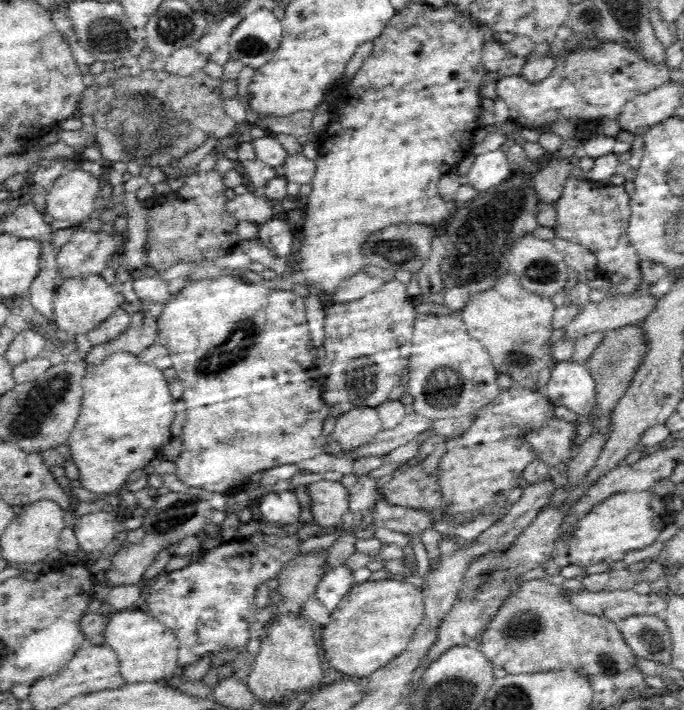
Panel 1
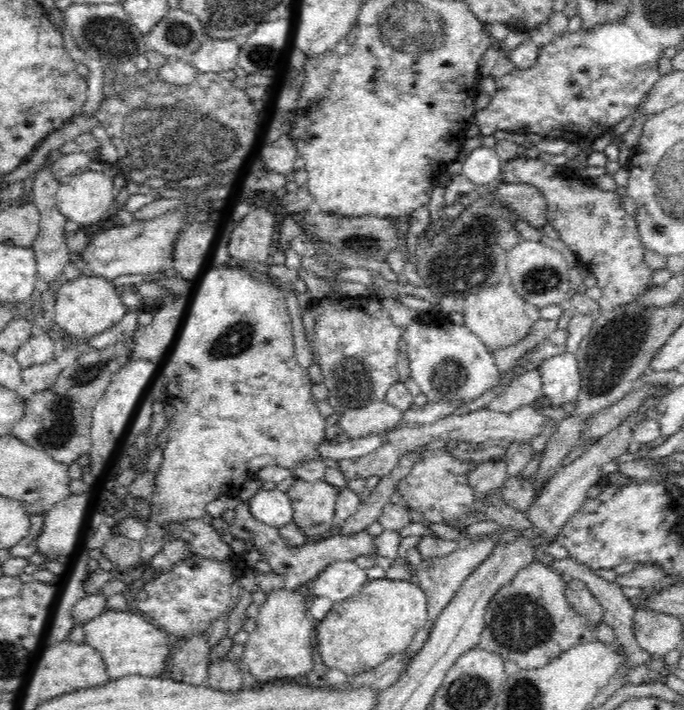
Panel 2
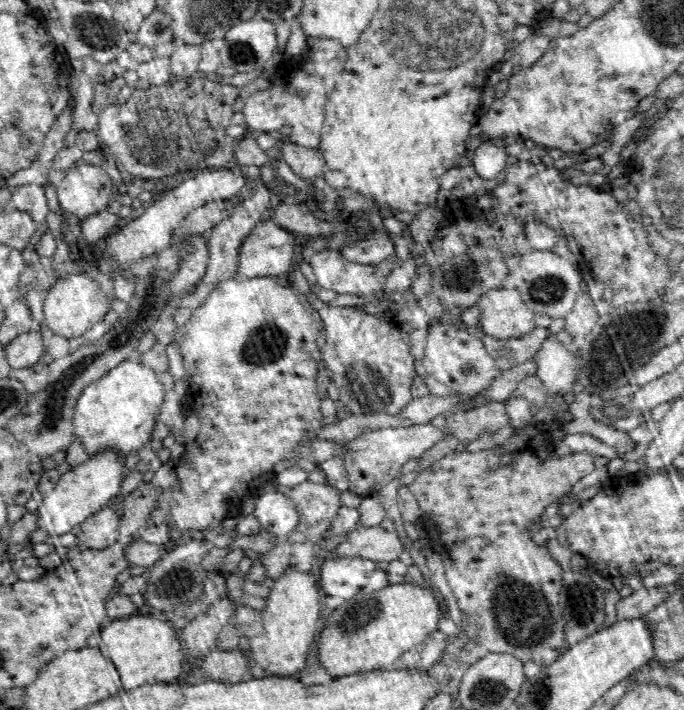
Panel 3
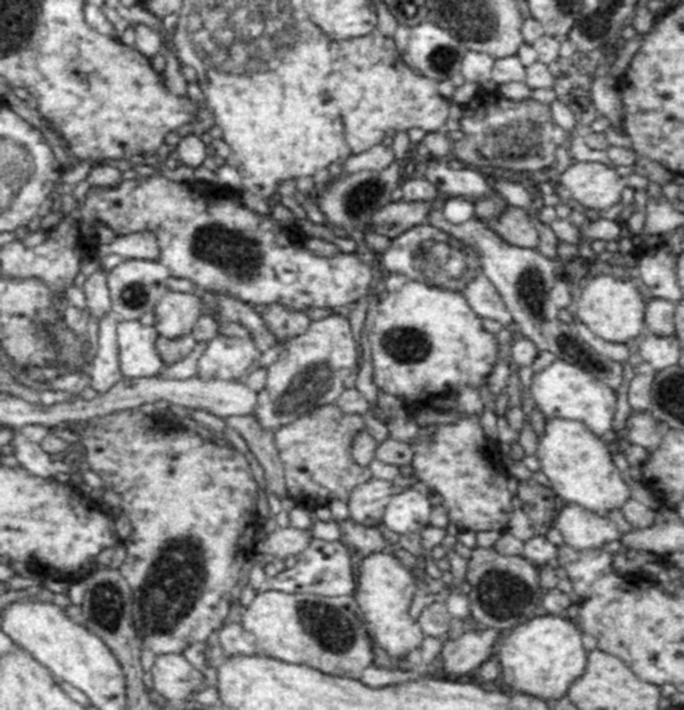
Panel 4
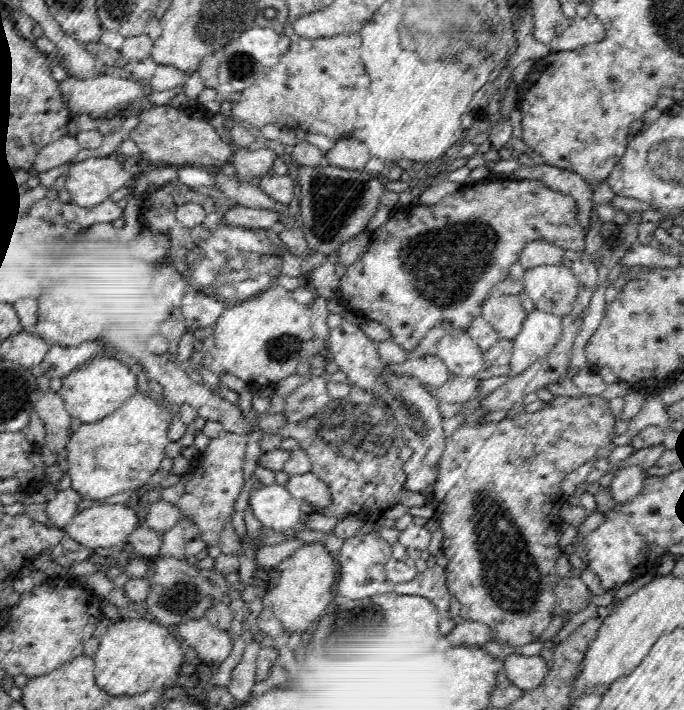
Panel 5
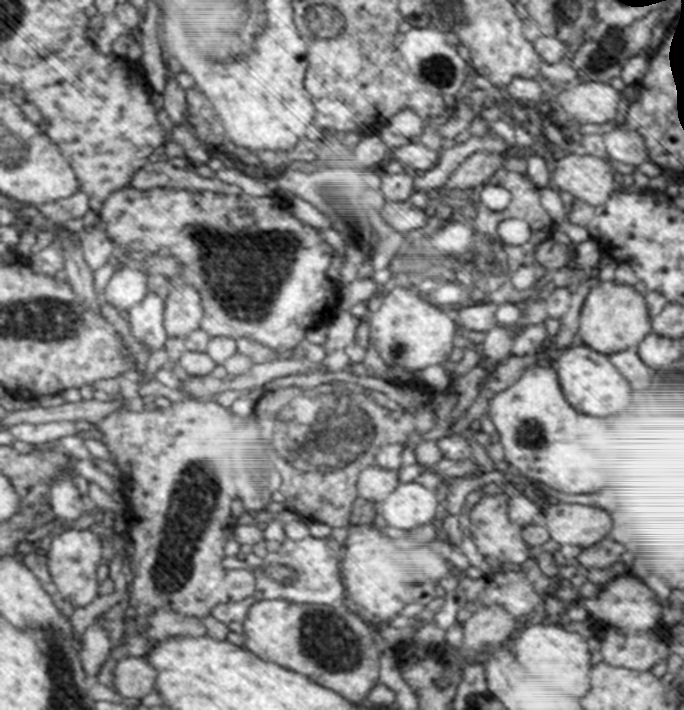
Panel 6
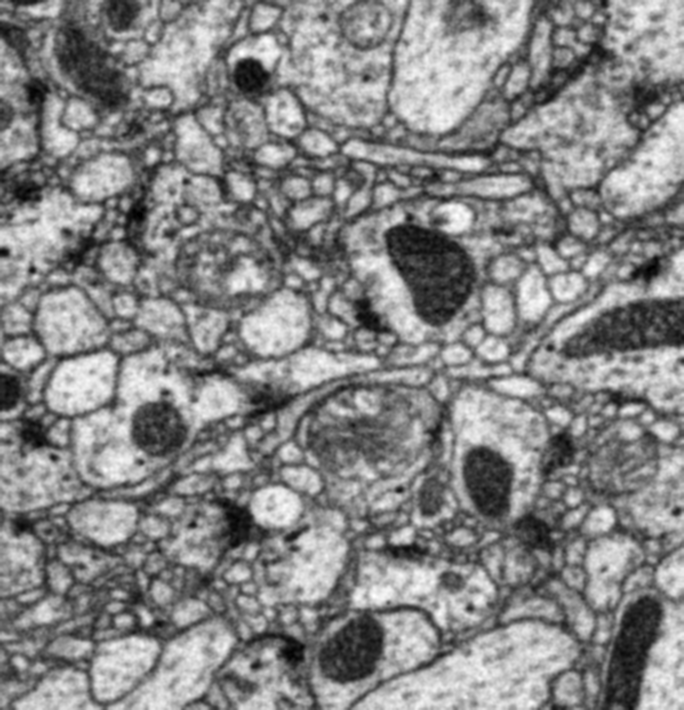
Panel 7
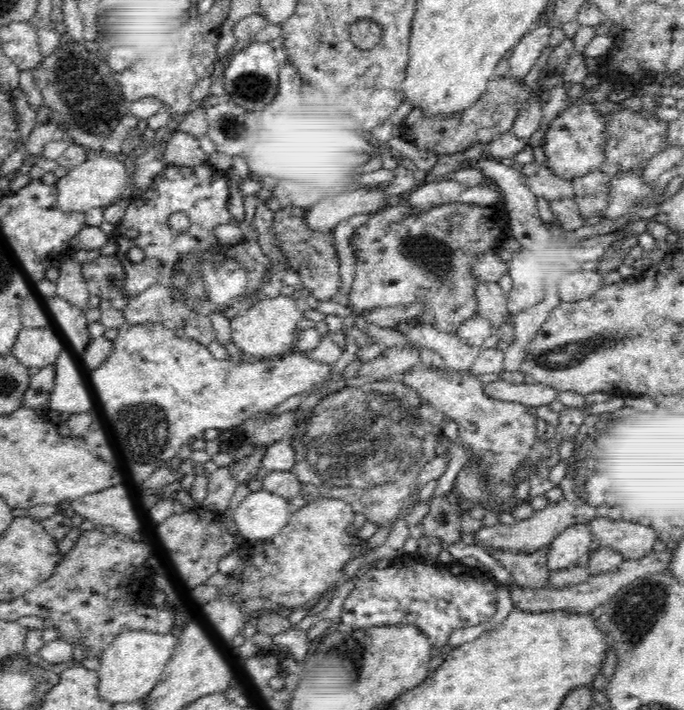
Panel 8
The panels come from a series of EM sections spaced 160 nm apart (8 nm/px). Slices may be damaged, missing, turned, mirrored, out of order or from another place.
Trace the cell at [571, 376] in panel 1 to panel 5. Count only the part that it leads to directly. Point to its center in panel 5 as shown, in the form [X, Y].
[541, 332]

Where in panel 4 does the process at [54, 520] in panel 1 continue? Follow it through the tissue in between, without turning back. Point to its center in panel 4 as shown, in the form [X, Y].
[579, 467]

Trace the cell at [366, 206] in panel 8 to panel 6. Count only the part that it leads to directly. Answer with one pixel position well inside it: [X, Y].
[403, 217]

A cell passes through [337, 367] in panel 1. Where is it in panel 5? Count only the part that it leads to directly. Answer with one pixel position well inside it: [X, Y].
[418, 413]

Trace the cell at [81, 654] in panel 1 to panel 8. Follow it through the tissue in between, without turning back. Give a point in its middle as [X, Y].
[72, 709]

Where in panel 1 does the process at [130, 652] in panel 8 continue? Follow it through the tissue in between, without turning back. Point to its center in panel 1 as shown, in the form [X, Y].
[149, 651]

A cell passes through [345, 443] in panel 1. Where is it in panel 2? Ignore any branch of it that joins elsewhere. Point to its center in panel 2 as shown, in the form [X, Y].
[376, 417]

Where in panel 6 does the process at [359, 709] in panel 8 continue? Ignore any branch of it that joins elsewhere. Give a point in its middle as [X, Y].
[328, 644]

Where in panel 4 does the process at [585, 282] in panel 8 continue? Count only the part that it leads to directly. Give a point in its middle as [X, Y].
[134, 287]

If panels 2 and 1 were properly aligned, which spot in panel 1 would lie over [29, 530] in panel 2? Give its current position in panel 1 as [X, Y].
[12, 524]

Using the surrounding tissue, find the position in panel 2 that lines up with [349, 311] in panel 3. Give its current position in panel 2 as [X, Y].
[336, 307]

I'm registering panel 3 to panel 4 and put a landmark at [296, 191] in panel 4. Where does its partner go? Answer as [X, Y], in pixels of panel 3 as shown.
[387, 191]

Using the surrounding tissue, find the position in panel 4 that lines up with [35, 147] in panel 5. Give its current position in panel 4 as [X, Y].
[648, 147]

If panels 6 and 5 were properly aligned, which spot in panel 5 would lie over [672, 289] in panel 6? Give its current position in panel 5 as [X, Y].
[11, 289]

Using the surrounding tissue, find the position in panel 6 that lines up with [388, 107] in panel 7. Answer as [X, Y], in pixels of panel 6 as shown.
[295, 107]

